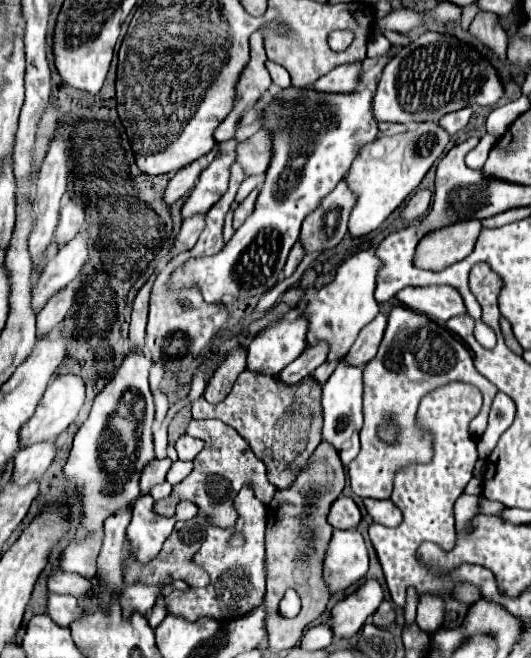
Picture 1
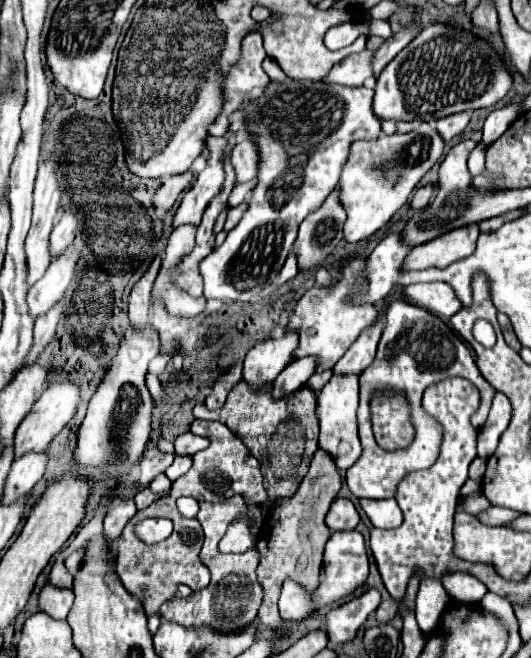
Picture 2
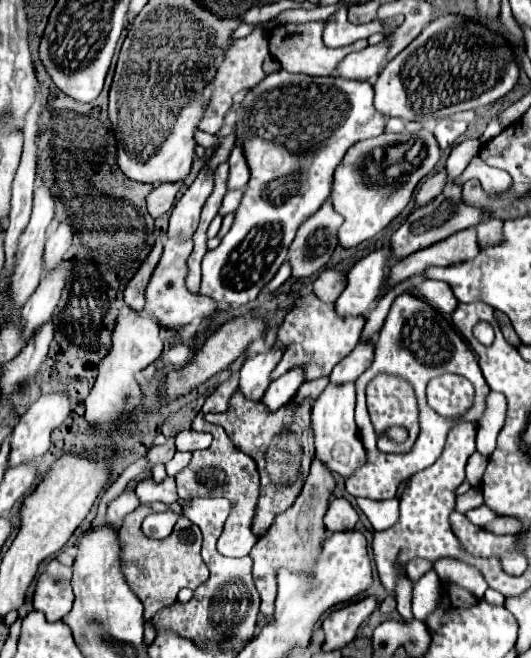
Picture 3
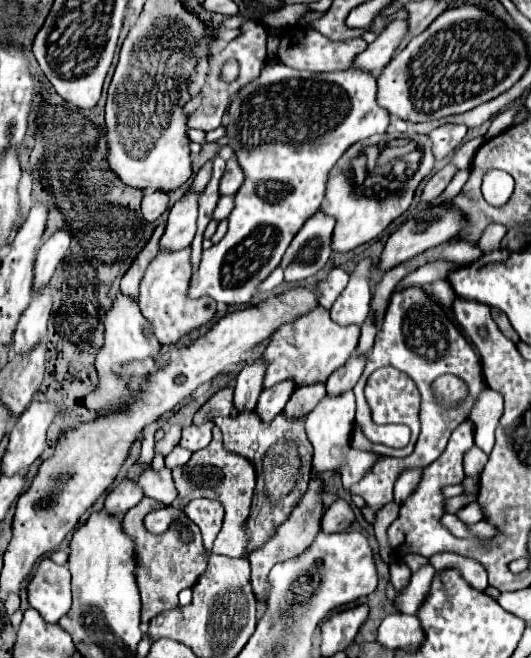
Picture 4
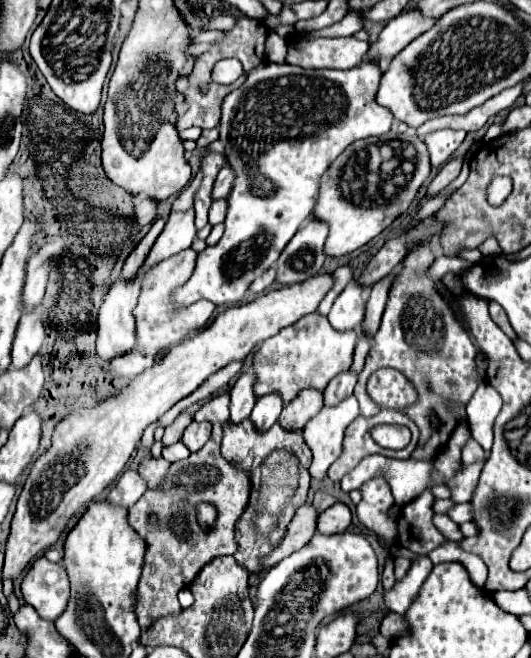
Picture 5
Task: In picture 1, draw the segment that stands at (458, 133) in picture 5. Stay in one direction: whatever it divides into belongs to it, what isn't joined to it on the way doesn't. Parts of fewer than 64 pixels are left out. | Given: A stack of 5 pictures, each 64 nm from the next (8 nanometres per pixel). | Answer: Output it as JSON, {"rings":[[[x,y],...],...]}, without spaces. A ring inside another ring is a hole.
{"rings":[[[464,108],[460,112],[450,112],[448,116],[442,116],[440,118],[440,126],[452,136],[452,134],[460,132],[468,124],[470,116],[472,116],[472,108]]]}

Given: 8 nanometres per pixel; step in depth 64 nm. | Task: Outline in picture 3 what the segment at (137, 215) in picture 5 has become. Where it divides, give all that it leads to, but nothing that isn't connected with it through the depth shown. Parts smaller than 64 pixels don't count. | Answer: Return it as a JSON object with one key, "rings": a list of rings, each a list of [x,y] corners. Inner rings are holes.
{"rings":[[[180,182],[176,184],[160,184],[158,188],[154,188],[148,196],[146,196],[146,206],[148,206],[148,214],[152,218],[158,218],[162,214],[166,214],[172,206],[174,206],[174,196],[180,188]]]}

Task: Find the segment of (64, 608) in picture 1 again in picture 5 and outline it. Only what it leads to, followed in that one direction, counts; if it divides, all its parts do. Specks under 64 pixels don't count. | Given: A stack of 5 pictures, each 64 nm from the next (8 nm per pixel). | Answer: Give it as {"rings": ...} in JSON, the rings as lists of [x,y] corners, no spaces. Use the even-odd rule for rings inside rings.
{"rings":[[[44,556],[38,558],[30,570],[26,572],[24,580],[22,580],[22,596],[26,600],[26,604],[32,604],[34,610],[48,622],[54,622],[56,616],[60,616],[60,612],[64,612],[66,604],[68,604],[68,574],[64,572],[62,564],[54,564],[48,562]]]}

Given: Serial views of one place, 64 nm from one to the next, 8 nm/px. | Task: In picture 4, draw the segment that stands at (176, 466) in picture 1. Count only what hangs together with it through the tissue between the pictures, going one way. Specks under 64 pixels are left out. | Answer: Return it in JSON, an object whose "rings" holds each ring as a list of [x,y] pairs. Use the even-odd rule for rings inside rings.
{"rings":[[[176,446],[170,454],[166,454],[166,464],[168,468],[174,468],[174,466],[180,466],[180,464],[186,464],[190,460],[190,452],[184,450],[182,446]]]}

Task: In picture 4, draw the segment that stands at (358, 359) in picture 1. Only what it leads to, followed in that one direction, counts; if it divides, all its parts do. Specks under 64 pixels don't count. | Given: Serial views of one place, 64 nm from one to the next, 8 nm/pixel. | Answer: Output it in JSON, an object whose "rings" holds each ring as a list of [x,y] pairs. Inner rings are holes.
{"rings":[[[352,356],[352,360],[348,360],[348,364],[344,364],[344,368],[338,368],[326,382],[326,392],[330,396],[338,396],[344,394],[348,390],[354,388],[354,384],[358,382],[362,370],[364,370],[366,358],[364,356]]]}

